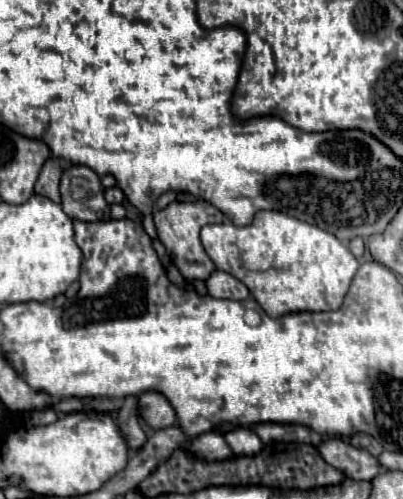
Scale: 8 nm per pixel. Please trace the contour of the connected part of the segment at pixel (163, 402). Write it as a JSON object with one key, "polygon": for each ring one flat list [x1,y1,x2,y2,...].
{"polygon":[[146,391,138,397,140,415,154,429,164,429,176,423,176,411,168,403,168,399,158,391]]}

